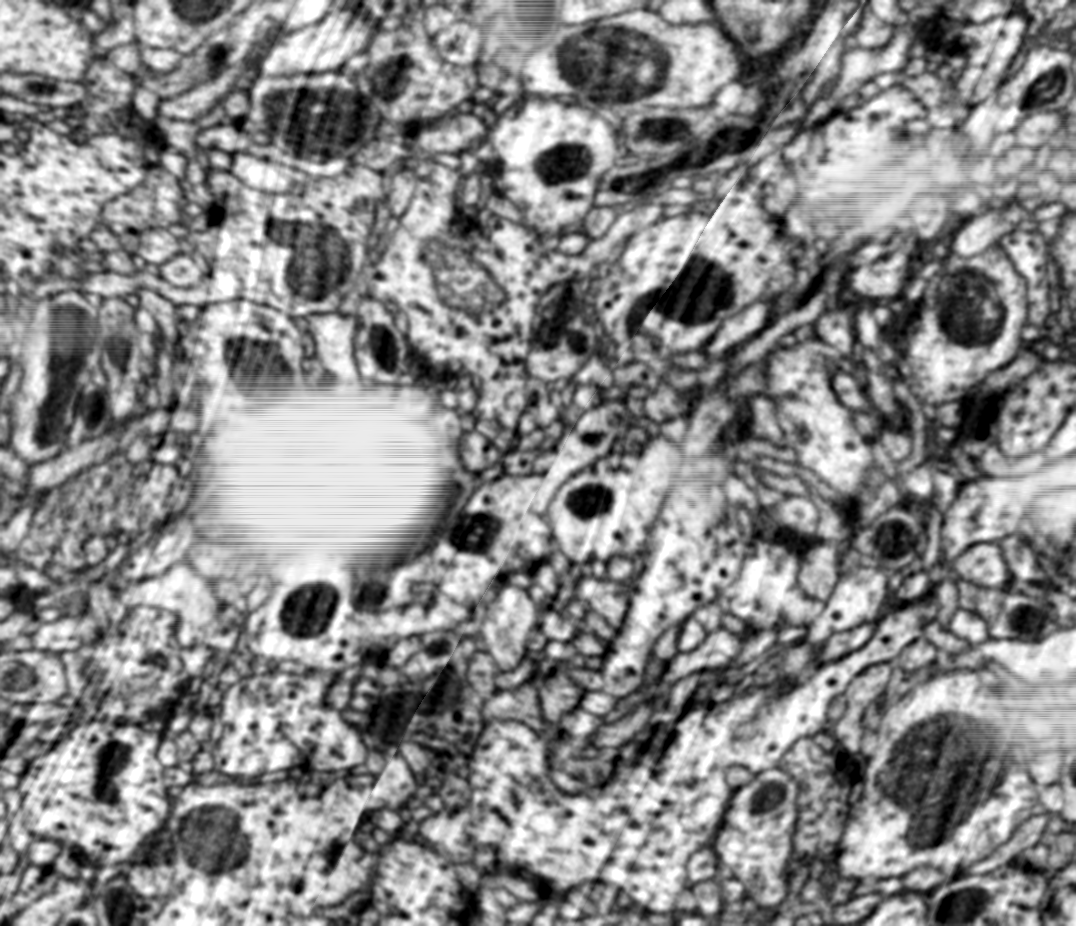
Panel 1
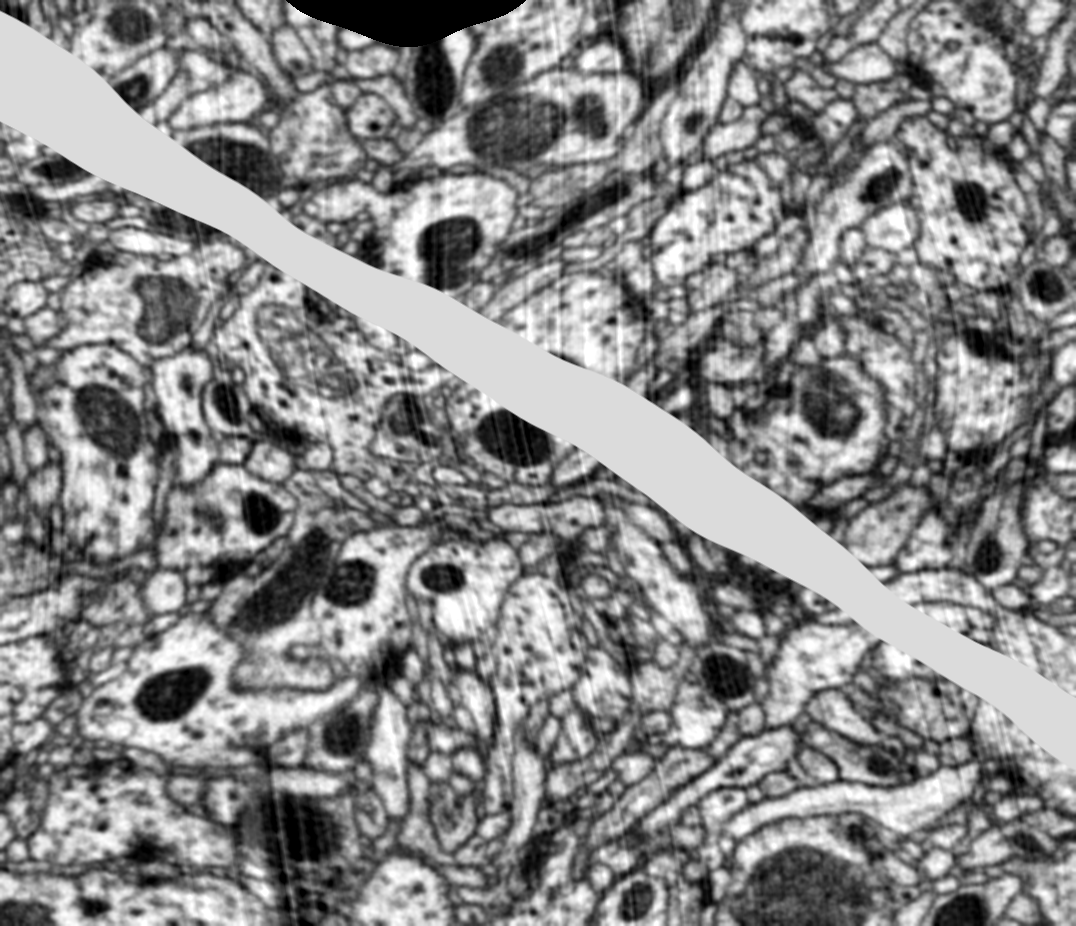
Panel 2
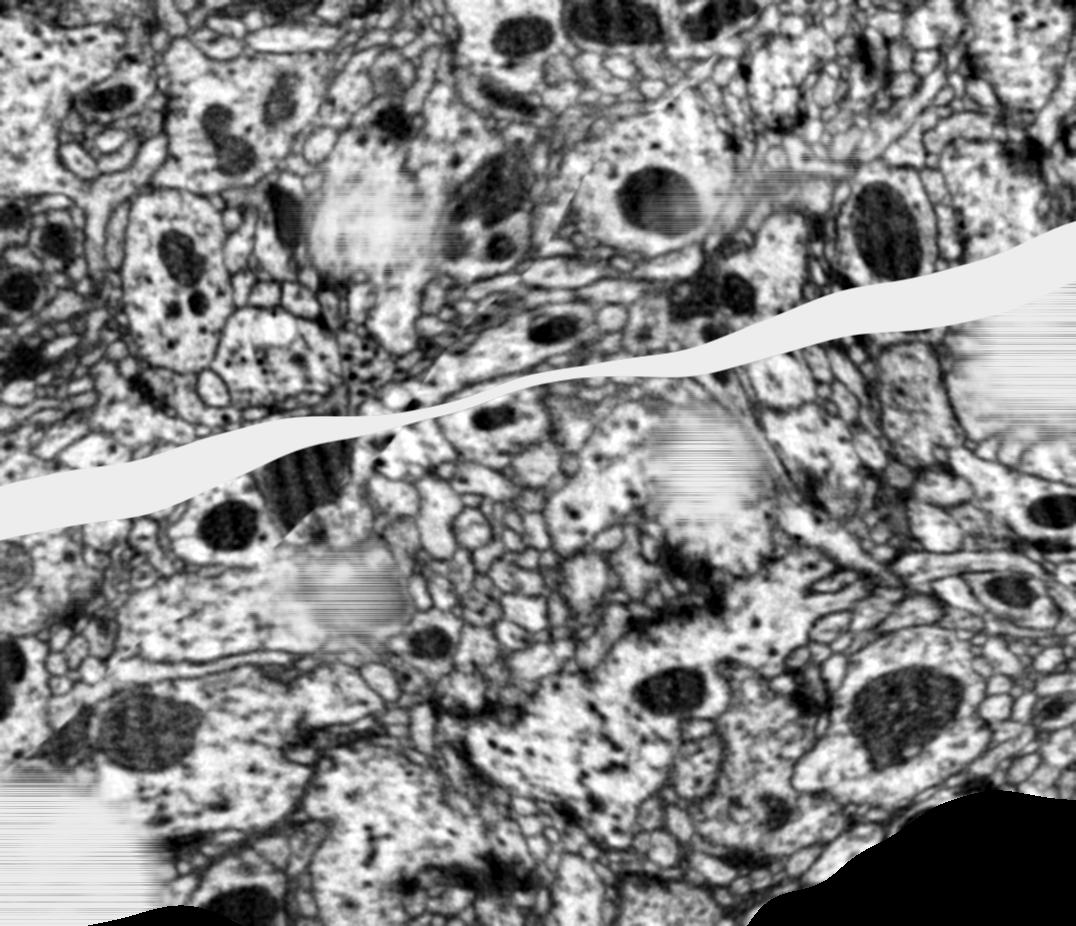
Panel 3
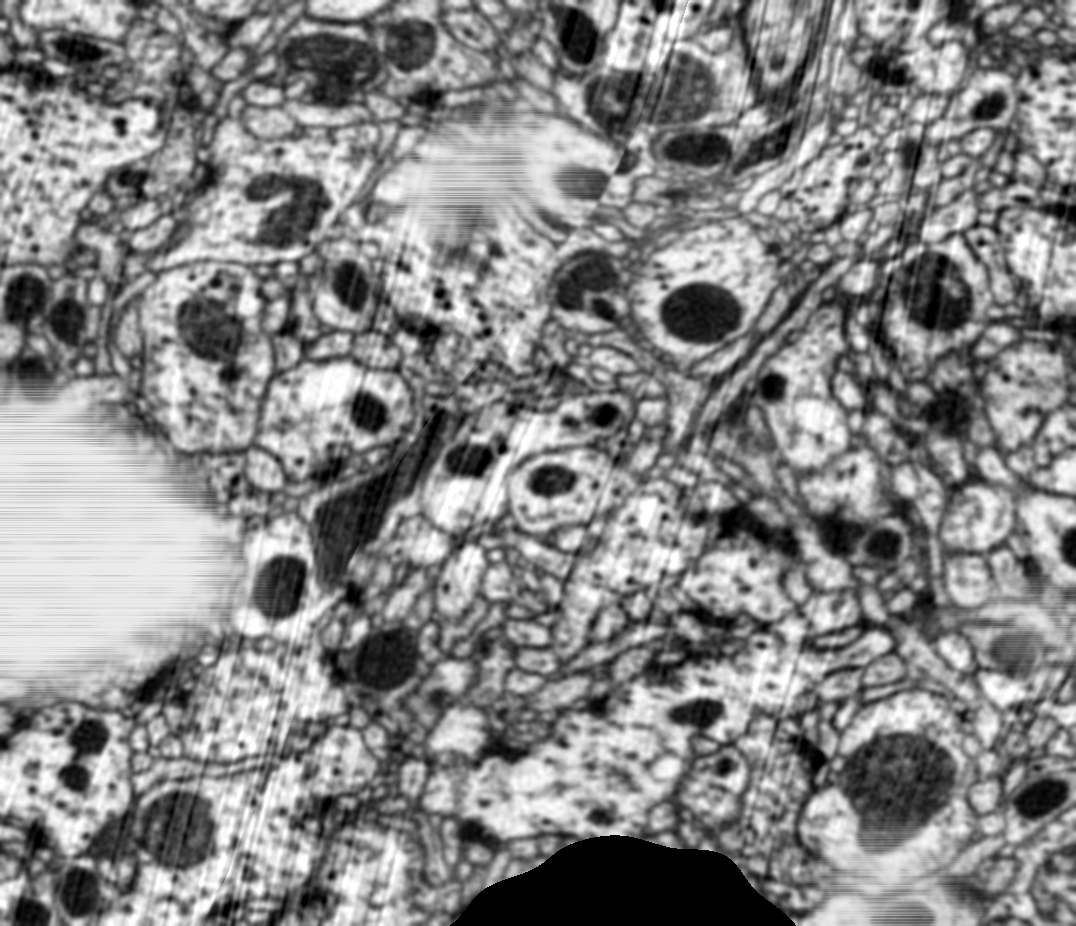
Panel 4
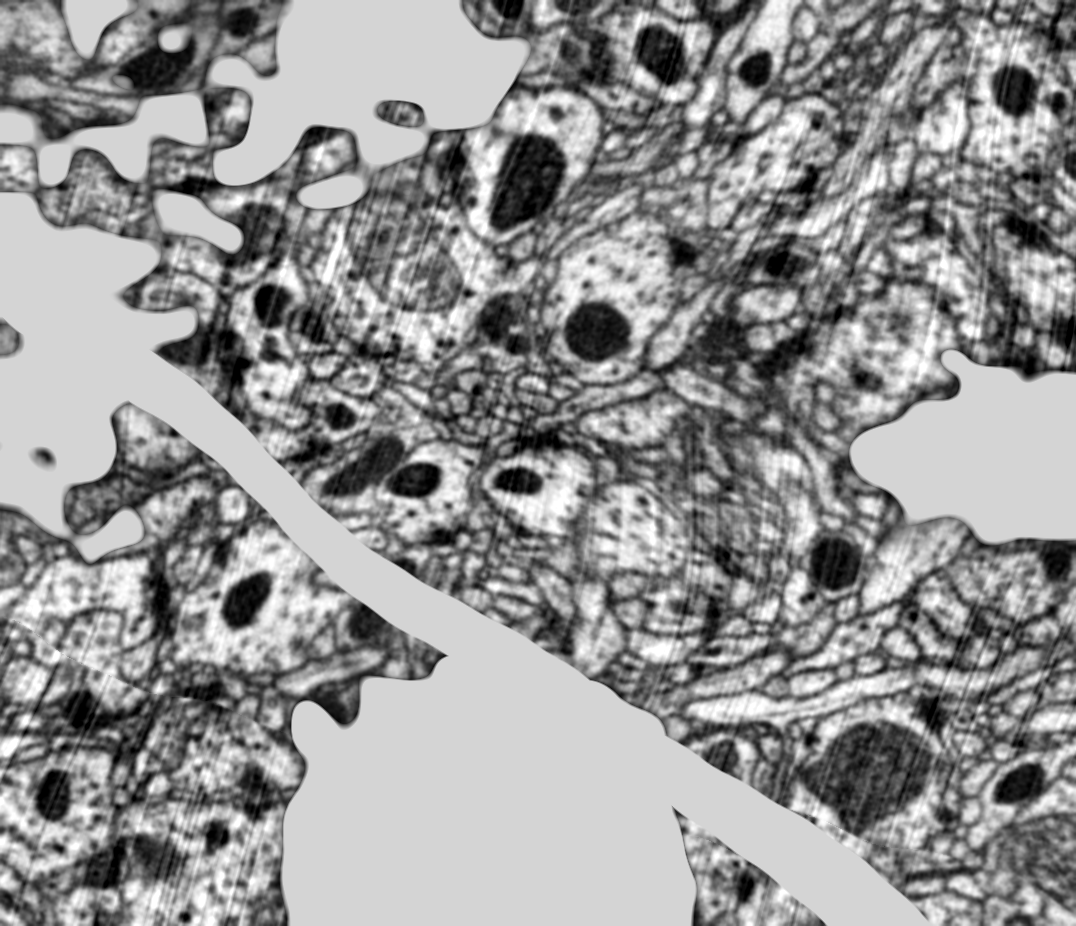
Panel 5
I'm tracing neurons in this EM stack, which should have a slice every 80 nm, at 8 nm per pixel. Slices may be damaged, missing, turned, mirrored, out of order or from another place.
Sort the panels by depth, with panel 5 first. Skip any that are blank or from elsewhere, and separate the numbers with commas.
5, 2, 1, 4, 3

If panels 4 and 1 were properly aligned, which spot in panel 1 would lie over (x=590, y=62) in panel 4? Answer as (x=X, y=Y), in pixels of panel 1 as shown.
(x=555, y=22)

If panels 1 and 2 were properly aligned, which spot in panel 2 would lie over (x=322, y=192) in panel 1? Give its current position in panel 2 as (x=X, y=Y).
(x=184, y=257)

